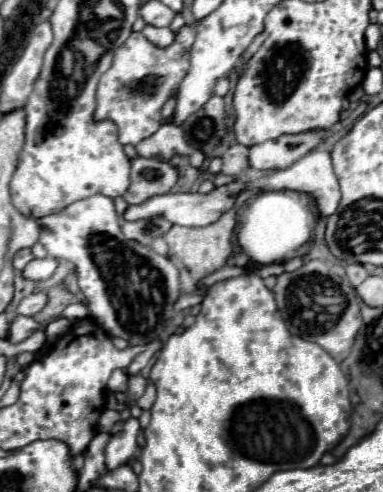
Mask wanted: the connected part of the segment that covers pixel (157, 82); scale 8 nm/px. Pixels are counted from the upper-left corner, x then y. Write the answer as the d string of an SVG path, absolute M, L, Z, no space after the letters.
M184 26L176 40L168 48L158 48L150 44L142 32L134 32L114 54L110 70L100 78L96 92L96 120L112 120L118 126L122 144L138 144L140 140L152 136L160 126L160 110L170 94L174 94L188 72L190 46L194 42L194 28Z

